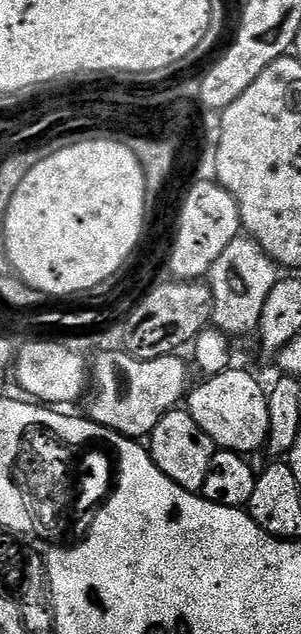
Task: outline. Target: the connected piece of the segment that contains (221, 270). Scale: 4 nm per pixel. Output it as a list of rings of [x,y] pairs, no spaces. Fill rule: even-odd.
[[[238,238],[218,256],[206,275],[206,285],[211,290],[211,323],[230,336],[253,333],[257,329],[265,298],[279,278],[276,263],[266,257],[255,241]]]

